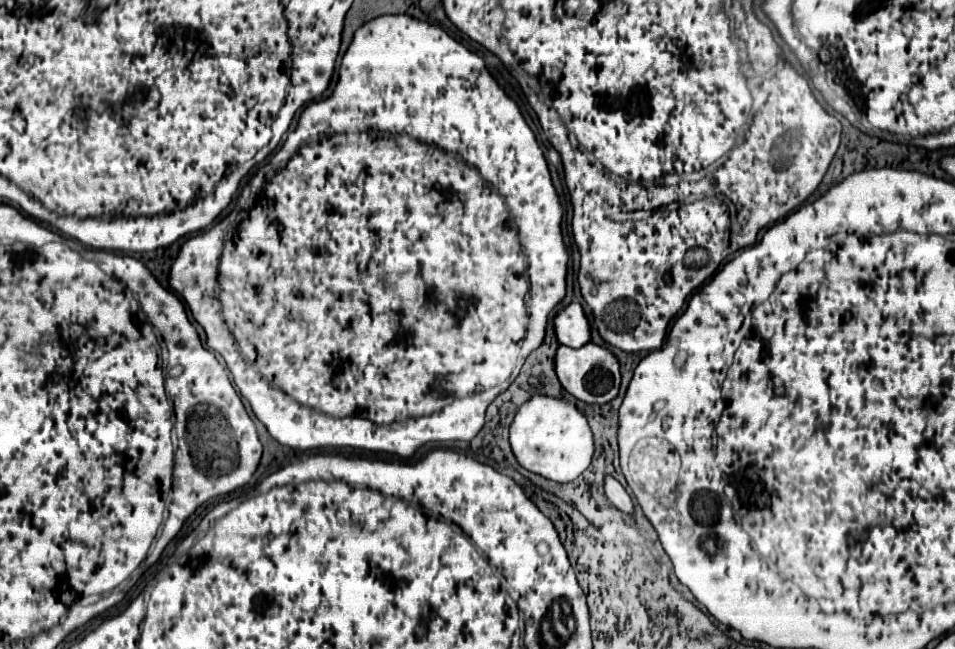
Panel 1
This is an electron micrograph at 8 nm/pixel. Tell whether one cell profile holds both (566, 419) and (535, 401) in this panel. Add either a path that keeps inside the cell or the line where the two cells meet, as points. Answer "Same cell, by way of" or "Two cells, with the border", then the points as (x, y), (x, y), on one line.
Same cell, by way of (551, 415)

